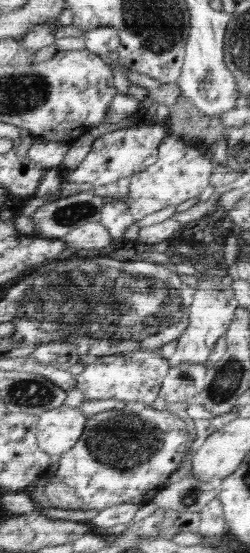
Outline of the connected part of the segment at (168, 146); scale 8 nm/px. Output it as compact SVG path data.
M169 134L159 141L155 164L130 176L129 192L122 201L128 204L131 214L139 221L147 214L153 214L167 206L179 206L191 198L199 197L210 185L211 174L217 168L217 164L213 164L206 156L207 149L190 144L176 134Z

